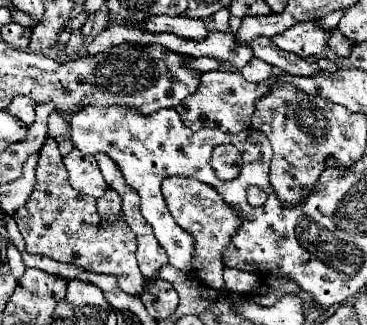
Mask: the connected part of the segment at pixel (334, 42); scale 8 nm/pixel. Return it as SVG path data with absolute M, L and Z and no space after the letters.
M335 28L333 30L333 34L331 34L331 38L329 38L329 42L327 42L327 46L337 54L337 56L349 56L351 54L351 42L347 40L347 38L343 38L341 34L339 34L339 30Z

